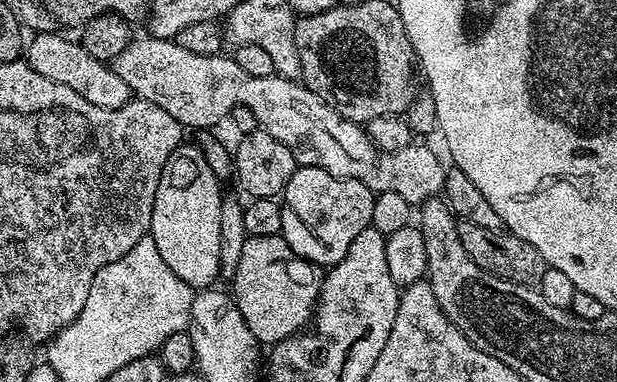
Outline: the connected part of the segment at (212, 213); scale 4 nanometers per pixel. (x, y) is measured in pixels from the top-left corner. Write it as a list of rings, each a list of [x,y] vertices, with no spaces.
[[[185,143],[168,158],[163,173],[160,175],[159,188],[156,190],[149,237],[155,241],[156,249],[167,267],[180,280],[194,289],[210,288],[216,282],[214,280],[220,276],[220,214],[223,194],[223,188],[220,186],[222,187],[220,179],[207,163],[201,149]]]

